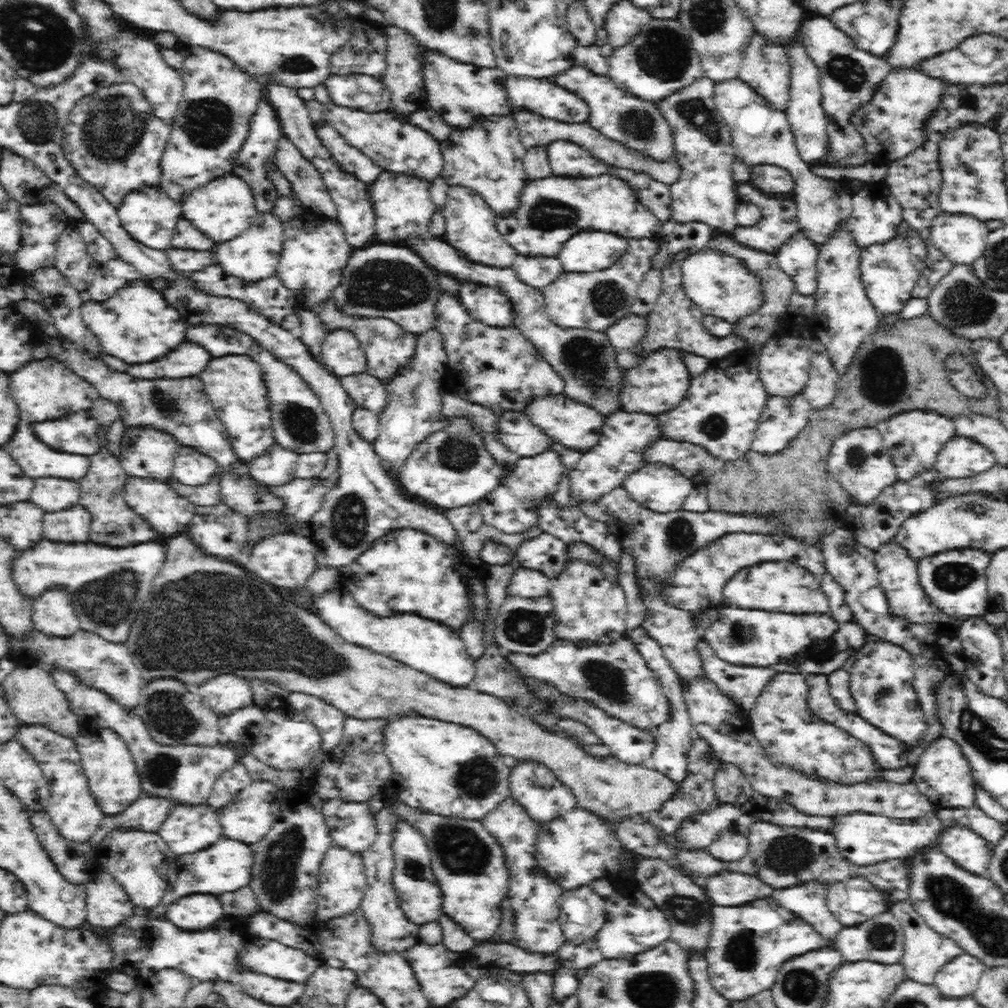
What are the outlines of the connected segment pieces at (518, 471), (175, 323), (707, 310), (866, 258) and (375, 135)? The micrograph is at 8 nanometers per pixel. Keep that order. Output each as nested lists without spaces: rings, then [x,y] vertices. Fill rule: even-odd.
[[[552,450],[532,457],[520,457],[511,468],[512,472],[503,476],[502,482],[476,504],[481,510],[483,522],[504,534],[526,532],[536,525],[539,516],[538,508],[544,498],[552,496],[557,489],[558,481],[563,475],[560,457]]]
[[[146,282],[118,289],[105,302],[83,302],[80,315],[85,326],[97,335],[104,350],[128,364],[154,362],[176,350],[186,336],[186,322],[182,320],[178,310],[174,310],[164,296]]]
[[[708,247],[688,256],[681,263],[681,269],[684,291],[701,307],[704,316],[714,316],[734,324],[765,306],[762,279],[736,255]]]
[[[906,222],[898,226],[896,236],[883,243],[874,243],[861,252],[860,276],[866,294],[875,310],[881,314],[900,313],[908,300],[912,299],[912,289],[916,286],[926,266],[927,252],[923,238]]]
[[[326,104],[327,117],[334,128],[345,138],[347,147],[361,150],[371,161],[384,171],[405,174],[431,182],[444,170],[444,153],[442,143],[432,134],[408,122],[400,121],[392,112],[371,113],[358,109]]]

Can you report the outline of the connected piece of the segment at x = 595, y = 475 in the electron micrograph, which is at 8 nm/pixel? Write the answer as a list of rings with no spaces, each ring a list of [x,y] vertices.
[[[622,411],[604,417],[604,435],[594,449],[584,451],[576,466],[569,472],[570,489],[576,502],[595,501],[615,486],[623,484],[629,474],[637,471],[646,461],[645,451],[664,438],[658,414]]]

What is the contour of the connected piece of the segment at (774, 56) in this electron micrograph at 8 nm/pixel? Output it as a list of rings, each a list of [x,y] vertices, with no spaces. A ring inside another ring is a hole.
[[[754,31],[750,44],[746,47],[739,79],[754,87],[774,109],[786,110],[790,105],[790,57],[788,41],[772,39],[760,31]]]

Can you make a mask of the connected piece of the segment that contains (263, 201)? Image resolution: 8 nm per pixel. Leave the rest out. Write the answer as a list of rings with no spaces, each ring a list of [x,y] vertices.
[[[265,97],[262,99],[259,110],[256,111],[252,120],[250,120],[250,134],[248,134],[246,142],[242,144],[243,148],[240,154],[238,154],[238,160],[235,161],[235,168],[231,171],[234,175],[238,175],[248,182],[252,193],[254,193],[256,208],[260,213],[262,211],[272,210],[275,205],[275,200],[279,197],[276,183],[274,183],[274,179],[270,177],[268,164],[275,162],[278,140],[284,136],[274,108],[266,102]]]

